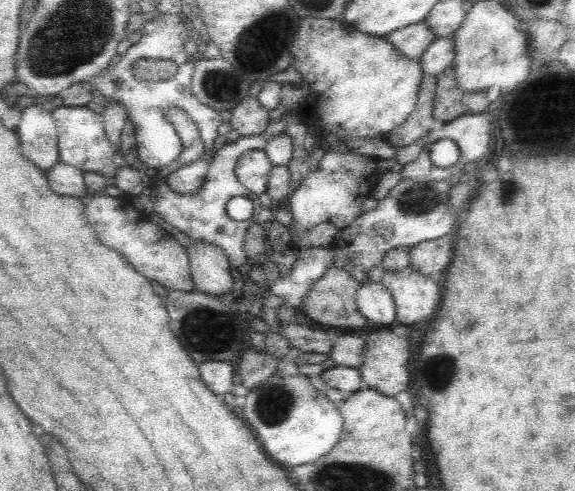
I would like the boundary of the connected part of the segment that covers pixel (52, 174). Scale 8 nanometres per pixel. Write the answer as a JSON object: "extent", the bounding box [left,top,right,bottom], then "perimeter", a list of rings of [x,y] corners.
{"extent":[46,161,87,197],"perimeter":[[[61,161],[46,171],[48,185],[53,192],[75,197],[83,197],[87,193],[83,174],[84,170]]]}

